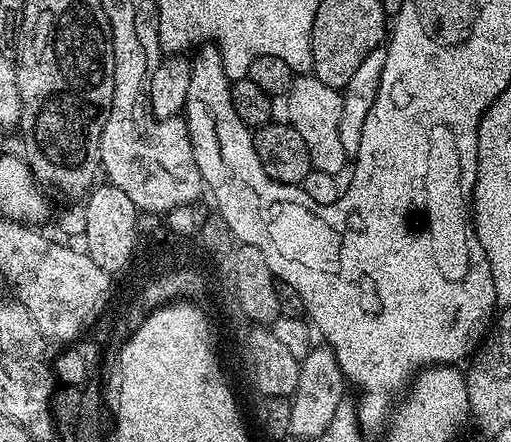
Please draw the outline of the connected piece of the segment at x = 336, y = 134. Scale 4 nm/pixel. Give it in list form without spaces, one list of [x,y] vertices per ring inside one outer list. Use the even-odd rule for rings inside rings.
[[[306,77],[295,78],[294,86],[285,96],[286,111],[290,114],[288,122],[296,129],[296,133],[300,133],[300,137],[304,137],[304,145],[308,145],[311,168],[315,171],[341,176],[348,167],[346,150],[340,145],[342,92],[339,88],[324,85],[324,81],[319,79],[314,79],[313,83],[309,78],[307,79]],[[309,82],[314,87],[310,87]]]

